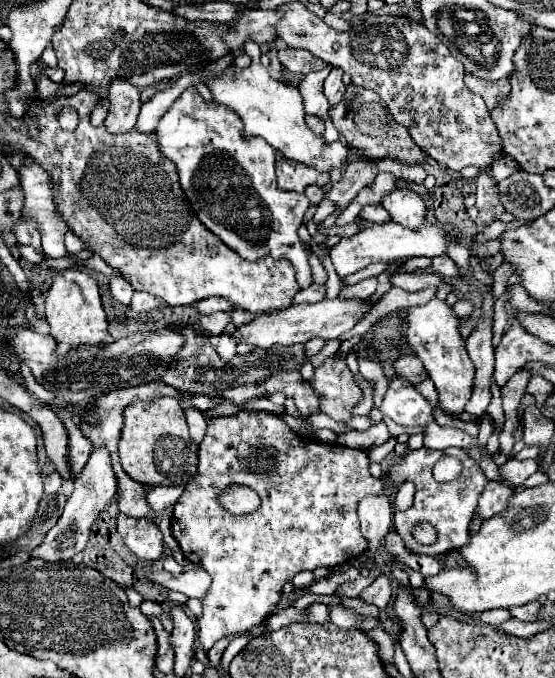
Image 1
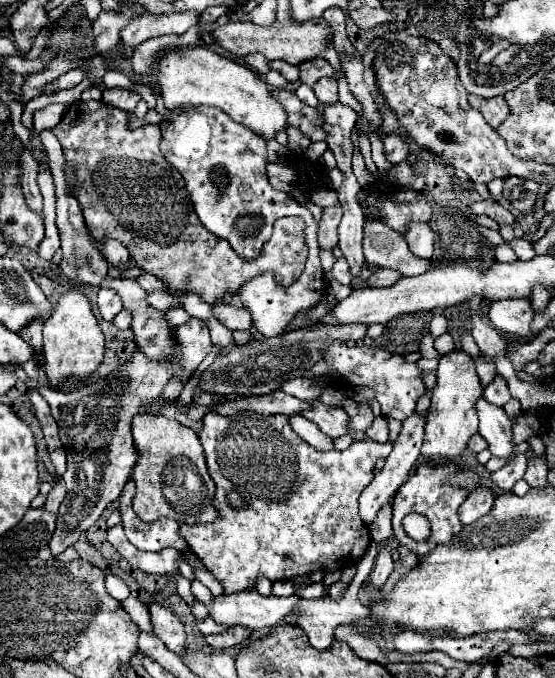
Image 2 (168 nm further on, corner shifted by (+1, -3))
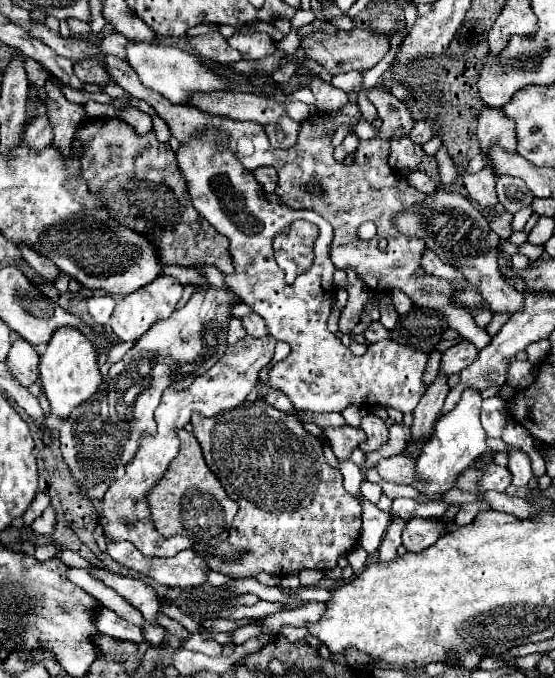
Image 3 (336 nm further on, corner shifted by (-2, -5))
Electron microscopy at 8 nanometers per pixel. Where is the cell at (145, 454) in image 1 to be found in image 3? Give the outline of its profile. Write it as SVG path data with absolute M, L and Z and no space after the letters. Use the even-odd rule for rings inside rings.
M180 429L178 439L180 439L178 455L172 459L162 479L156 481L156 485L150 489L146 497L154 527L164 537L180 533L190 535L194 543L206 543L210 547L216 547L220 541L228 537L238 505L232 499L228 499L226 491L222 489L214 473L206 467L202 449L198 447L194 435L186 429Z

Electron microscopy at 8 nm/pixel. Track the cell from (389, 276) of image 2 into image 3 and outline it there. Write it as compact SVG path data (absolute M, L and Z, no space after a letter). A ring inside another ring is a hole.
M436 191L426 197L424 203L408 213L396 217L396 227L406 235L416 235L426 241L426 247L436 251L436 255L456 267L470 283L480 285L482 297L492 313L516 315L524 311L524 295L504 283L498 271L498 235L490 229L486 217L462 195Z

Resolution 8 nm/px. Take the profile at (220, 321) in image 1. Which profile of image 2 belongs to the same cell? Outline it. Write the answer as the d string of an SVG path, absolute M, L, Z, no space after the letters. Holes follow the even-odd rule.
M189 319L185 325L175 327L173 337L179 357L151 359L141 347L137 347L123 365L91 385L75 385L69 391L39 385L39 391L49 403L51 415L59 425L59 437L67 453L67 471L63 473L67 497L61 503L57 529L49 543L53 557L75 545L101 513L121 495L139 457L131 433L133 417L143 413L161 415L179 397L183 381L189 379L195 367L211 351L209 329L201 319Z

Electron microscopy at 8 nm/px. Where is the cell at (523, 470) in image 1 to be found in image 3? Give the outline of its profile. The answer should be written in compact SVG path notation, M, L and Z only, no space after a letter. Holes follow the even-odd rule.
M490 465L486 469L486 475L482 477L482 491L488 491L488 489L504 491L510 483L512 483L512 475L510 475L510 471L506 467Z

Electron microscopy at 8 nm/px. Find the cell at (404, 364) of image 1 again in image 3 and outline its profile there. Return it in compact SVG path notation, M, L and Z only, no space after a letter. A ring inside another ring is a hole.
M462 341L442 353L440 373L446 373L448 377L456 375L460 373L460 369L468 367L476 359L476 355L478 355L478 349L470 341Z

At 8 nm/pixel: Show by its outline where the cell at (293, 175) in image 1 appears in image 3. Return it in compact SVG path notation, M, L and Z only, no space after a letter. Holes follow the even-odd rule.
M258 167L254 171L254 175L256 175L256 179L260 181L260 185L264 187L266 193L274 193L274 189L278 185L278 175L276 175L274 167Z

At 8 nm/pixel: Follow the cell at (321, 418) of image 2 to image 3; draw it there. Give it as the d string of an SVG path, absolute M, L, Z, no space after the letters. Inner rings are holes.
M342 425L342 427L328 427L326 431L326 437L332 445L332 451L338 459L348 459L350 453L358 447L358 443L362 439L366 439L362 435L362 429L356 429L356 427L350 427L350 425Z

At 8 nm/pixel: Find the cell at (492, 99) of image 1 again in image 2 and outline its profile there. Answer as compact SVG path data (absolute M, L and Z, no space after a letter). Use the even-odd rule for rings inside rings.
M469 95L469 105L475 107L493 129L497 129L509 115L509 105L505 103L503 97L483 99L483 97L477 97L477 95Z

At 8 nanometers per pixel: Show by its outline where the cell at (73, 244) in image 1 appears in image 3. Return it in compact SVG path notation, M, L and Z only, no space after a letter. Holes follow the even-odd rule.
M158 277L156 281L148 283L146 287L140 287L138 291L122 297L122 301L116 303L114 315L110 319L110 327L122 341L136 341L158 319L166 319L176 309L176 303L178 303L180 297L182 297L182 285L180 285L178 279L174 279L174 277Z

